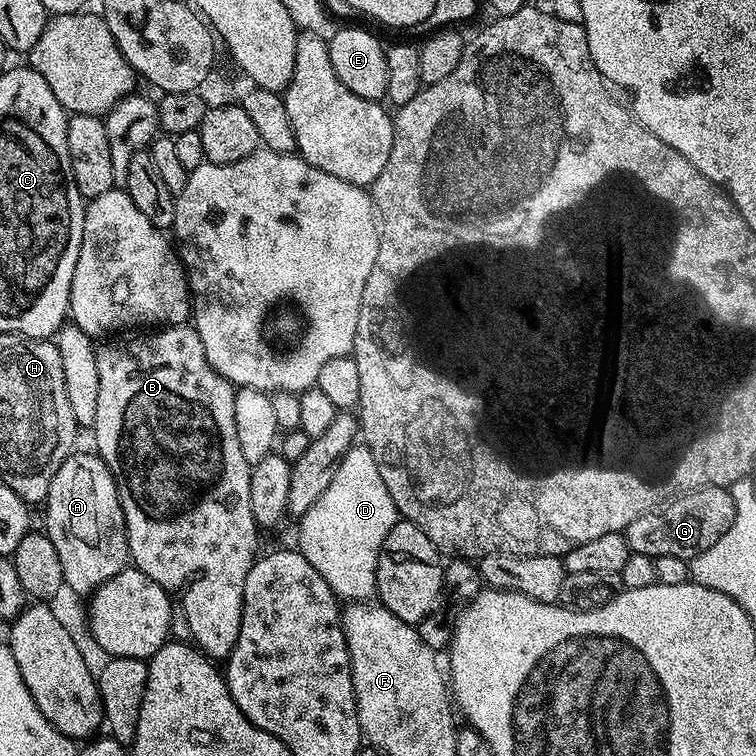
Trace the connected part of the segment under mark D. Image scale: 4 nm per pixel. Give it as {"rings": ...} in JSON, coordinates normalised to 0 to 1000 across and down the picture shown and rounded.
{"rings":[[[468,590],[450,607],[437,643],[421,659],[415,680],[396,684],[397,720],[394,729],[402,734],[405,743],[431,765],[439,782],[455,796],[487,796],[497,788],[497,750],[500,733],[511,706],[522,696],[526,679],[521,669],[521,659],[516,659],[516,648],[511,648],[511,638],[505,638],[505,627],[500,627],[500,611],[495,611],[495,601],[489,601],[485,590]]]}

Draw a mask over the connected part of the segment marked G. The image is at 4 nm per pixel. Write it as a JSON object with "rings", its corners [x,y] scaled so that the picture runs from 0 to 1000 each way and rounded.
{"rings":[[[922,646],[919,651],[907,651],[885,660],[877,669],[860,677],[852,677],[833,696],[824,702],[828,717],[836,724],[837,730],[854,733],[864,738],[876,733],[888,733],[892,738],[914,742],[915,737],[929,733],[929,728],[939,728],[960,701],[971,690],[971,659],[962,646]]]}

